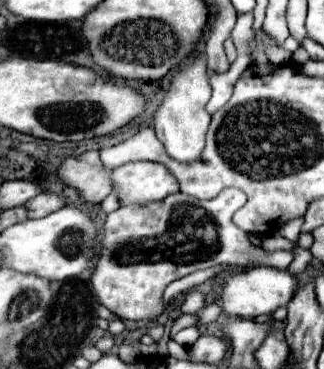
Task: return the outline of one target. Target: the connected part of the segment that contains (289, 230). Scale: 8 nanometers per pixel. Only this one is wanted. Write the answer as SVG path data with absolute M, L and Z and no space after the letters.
M292 219L292 221L288 221L286 225L282 225L278 233L280 233L282 237L286 237L288 241L294 241L294 243L296 243L296 239L298 239L298 235L300 235L302 223L304 223L304 219Z

